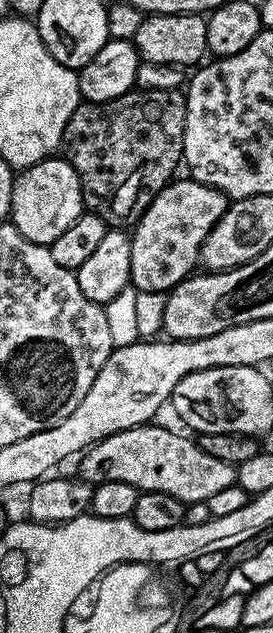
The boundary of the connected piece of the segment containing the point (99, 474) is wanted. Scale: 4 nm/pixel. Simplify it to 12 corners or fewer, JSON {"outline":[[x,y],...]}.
{"outline":[[167,426],[119,430],[82,455],[83,481],[188,504],[236,467]]}

